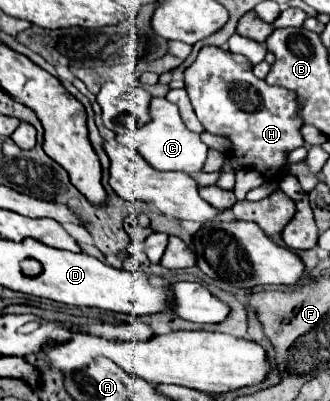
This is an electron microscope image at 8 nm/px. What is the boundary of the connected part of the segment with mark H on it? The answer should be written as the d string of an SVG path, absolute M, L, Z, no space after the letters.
M204 46L196 60L184 70L184 84L188 90L188 96L192 100L194 112L202 126L218 136L226 136L232 142L232 154L242 162L244 168L258 170L260 174L268 178L282 176L282 166L286 162L286 152L294 150L304 144L300 136L300 116L298 116L298 104L296 94L290 90L284 90L280 86L270 86L264 80L256 78L252 74L252 62L246 56L226 52L218 46Z

